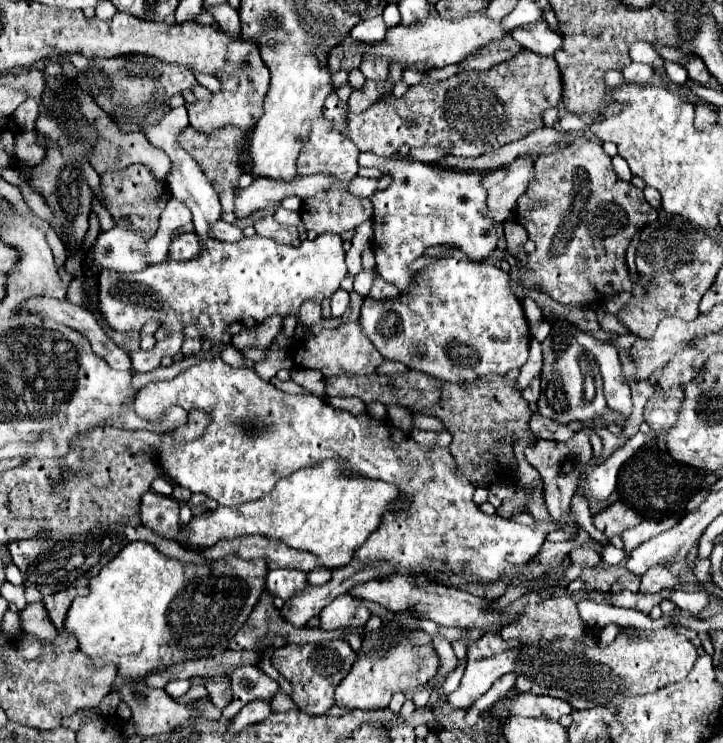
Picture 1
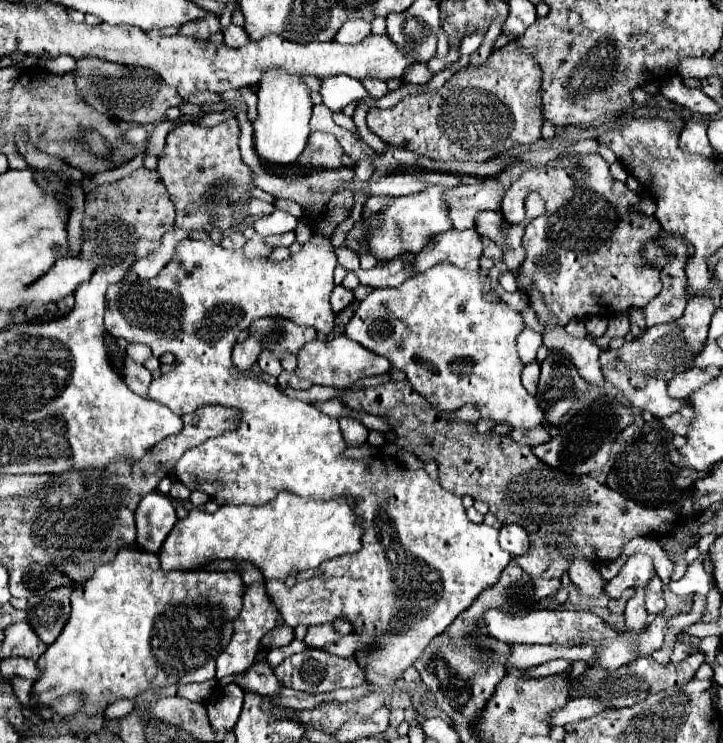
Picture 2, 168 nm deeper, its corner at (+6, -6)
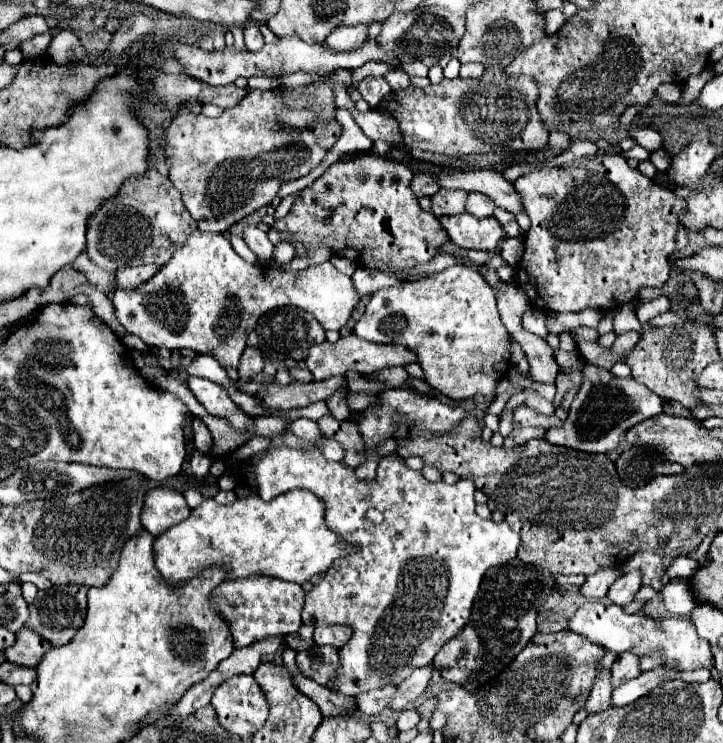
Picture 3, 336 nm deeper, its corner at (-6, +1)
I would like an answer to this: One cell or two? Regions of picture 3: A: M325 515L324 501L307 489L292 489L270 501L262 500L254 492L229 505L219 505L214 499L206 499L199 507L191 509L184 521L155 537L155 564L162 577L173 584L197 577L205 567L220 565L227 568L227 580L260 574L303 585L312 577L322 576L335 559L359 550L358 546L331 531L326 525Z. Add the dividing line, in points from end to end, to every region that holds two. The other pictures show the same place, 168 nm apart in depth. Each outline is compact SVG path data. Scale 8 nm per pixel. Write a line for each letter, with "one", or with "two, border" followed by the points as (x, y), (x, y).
A: one

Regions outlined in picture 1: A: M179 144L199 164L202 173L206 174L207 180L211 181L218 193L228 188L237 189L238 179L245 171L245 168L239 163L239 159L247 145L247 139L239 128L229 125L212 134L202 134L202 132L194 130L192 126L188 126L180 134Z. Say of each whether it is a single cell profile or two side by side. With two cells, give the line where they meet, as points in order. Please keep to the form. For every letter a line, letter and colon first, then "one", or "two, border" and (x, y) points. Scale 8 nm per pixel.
A: one

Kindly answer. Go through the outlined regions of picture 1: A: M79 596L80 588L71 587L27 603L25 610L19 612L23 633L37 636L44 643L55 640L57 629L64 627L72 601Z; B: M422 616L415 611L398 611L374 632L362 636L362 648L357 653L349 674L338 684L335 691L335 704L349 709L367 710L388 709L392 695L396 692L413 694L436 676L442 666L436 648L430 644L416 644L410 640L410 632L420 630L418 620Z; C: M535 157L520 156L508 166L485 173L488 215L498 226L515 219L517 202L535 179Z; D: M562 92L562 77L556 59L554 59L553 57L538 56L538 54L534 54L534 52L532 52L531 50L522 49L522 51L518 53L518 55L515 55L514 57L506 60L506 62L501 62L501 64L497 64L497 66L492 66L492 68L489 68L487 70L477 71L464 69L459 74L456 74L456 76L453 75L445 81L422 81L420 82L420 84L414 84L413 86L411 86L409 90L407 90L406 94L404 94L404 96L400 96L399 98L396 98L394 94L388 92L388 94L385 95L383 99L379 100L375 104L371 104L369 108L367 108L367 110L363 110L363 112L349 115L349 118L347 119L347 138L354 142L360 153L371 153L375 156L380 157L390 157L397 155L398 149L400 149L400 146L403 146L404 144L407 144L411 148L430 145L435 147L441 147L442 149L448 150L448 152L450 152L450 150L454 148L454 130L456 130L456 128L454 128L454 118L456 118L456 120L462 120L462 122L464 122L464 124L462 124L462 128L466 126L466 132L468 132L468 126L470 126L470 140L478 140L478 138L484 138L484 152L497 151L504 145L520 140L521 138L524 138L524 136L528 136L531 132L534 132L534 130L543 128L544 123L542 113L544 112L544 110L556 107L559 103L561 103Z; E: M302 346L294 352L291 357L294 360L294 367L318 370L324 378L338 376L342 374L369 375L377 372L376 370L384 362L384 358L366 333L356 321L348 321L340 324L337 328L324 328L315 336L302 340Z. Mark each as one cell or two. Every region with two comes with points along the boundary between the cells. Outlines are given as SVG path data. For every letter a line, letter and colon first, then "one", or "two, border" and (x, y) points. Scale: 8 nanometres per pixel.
A: two, border (43, 599), (42, 603), (49, 615), (48, 619), (56, 629)
B: one
C: one
D: one
E: one

